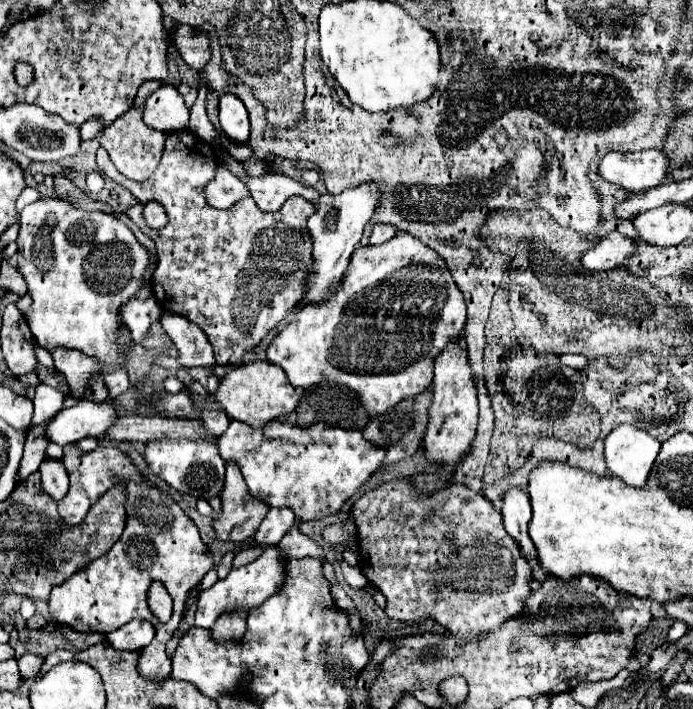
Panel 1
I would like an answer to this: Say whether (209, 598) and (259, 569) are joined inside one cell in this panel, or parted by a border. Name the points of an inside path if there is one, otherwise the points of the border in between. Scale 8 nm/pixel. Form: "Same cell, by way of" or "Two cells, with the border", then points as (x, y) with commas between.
Same cell, by way of (221, 588), (245, 579)

